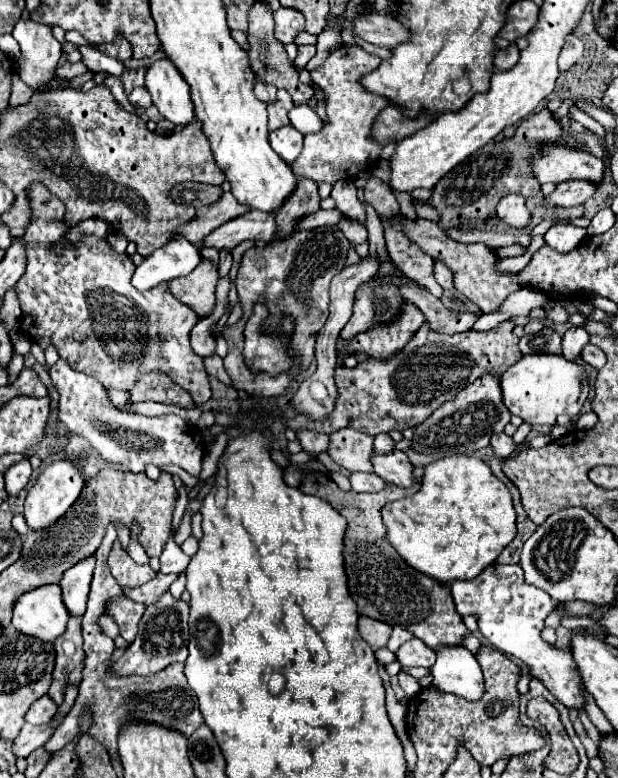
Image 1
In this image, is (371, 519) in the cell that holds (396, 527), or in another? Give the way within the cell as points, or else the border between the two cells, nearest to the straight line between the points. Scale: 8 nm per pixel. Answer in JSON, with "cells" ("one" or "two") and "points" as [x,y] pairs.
{"cells":"two","points":[[416,493],[413,496],[389,502],[381,510],[383,522],[387,527],[388,541],[397,549],[401,558],[409,565]]}

